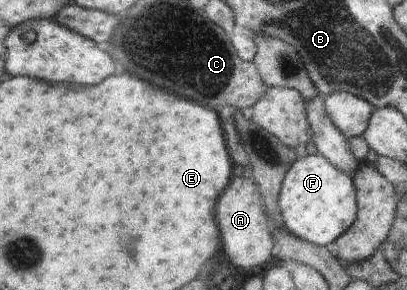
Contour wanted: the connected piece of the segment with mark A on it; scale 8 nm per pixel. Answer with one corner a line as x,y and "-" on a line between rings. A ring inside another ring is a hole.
249,174
232,179
232,187
228,187
228,191
224,191
224,199
220,199
220,211
216,211
216,219
220,219
220,231
224,239
223,255
228,257
228,261
246,271
262,267
270,261
275,238
268,231
268,221
262,209
258,185

